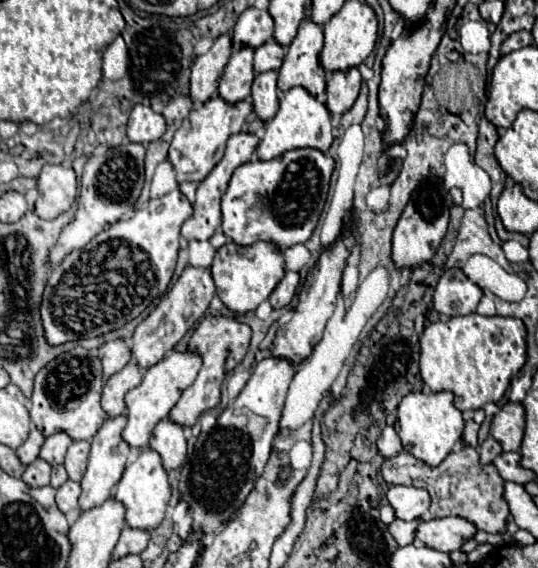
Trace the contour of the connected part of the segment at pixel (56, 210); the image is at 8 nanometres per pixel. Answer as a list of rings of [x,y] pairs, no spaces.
[[[47,164],[43,166],[37,178],[39,198],[35,202],[35,212],[45,218],[57,218],[67,212],[77,198],[77,178],[75,170],[63,164]]]

